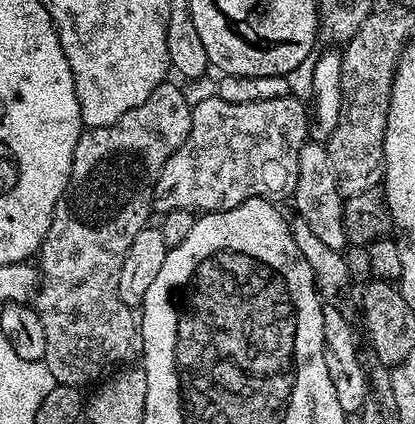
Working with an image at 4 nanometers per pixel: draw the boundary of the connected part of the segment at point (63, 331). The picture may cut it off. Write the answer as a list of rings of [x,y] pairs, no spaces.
[[[166,82],[160,84],[153,91],[151,98],[147,98],[147,102],[143,102],[143,106],[135,106],[135,110],[127,110],[127,114],[123,114],[123,118],[119,118],[119,122],[102,128],[85,128],[82,131],[79,142],[75,146],[75,158],[71,162],[69,181],[63,190],[61,201],[57,203],[57,208],[53,212],[53,221],[47,230],[45,241],[41,243],[39,249],[41,264],[39,263],[39,283],[37,285],[35,307],[39,318],[43,322],[43,334],[47,334],[47,350],[45,351],[44,362],[47,370],[51,370],[56,383],[66,384],[72,388],[81,388],[86,386],[85,384],[96,385],[110,369],[122,363],[120,360],[132,348],[134,351],[135,312],[134,309],[125,305],[123,298],[119,298],[117,293],[119,270],[123,270],[123,258],[127,258],[127,250],[131,250],[131,242],[135,242],[135,234],[139,234],[139,230],[143,230],[150,223],[149,216],[151,217],[153,206],[153,184],[156,182],[158,174],[163,170],[167,158],[171,158],[171,154],[175,154],[175,150],[179,150],[179,146],[183,146],[183,142],[187,142],[187,134],[191,134],[192,117],[193,109],[185,101],[184,91],[180,87],[176,88],[172,82]]]

